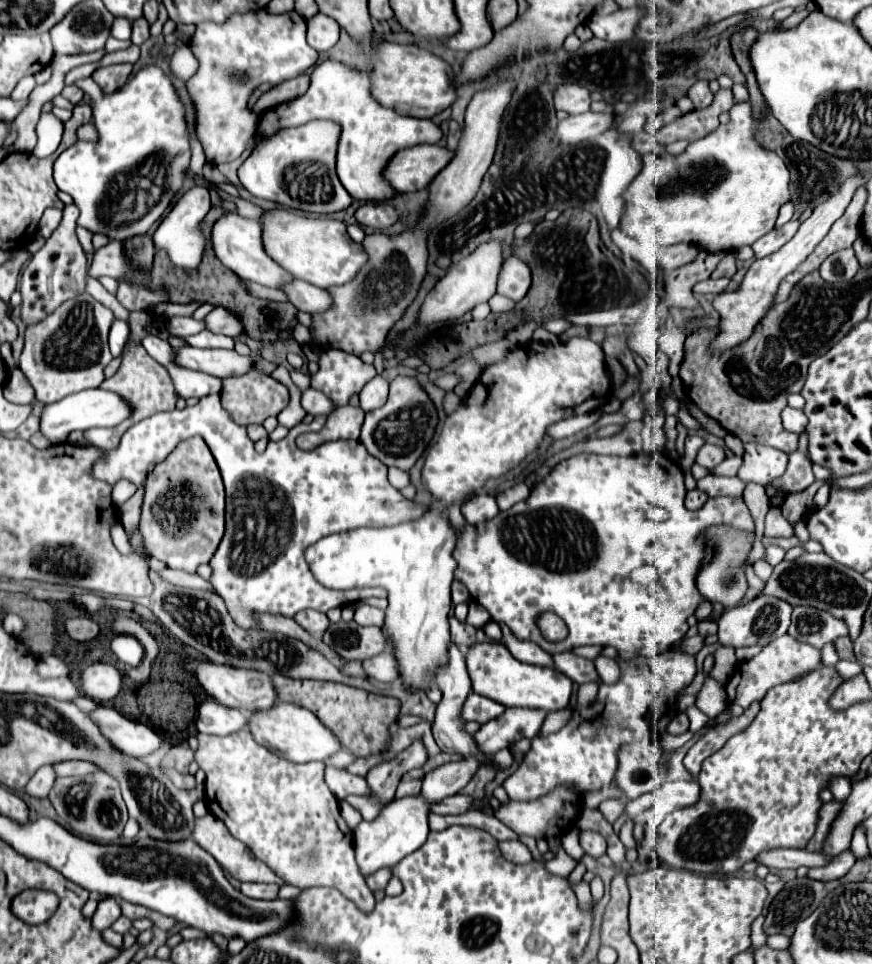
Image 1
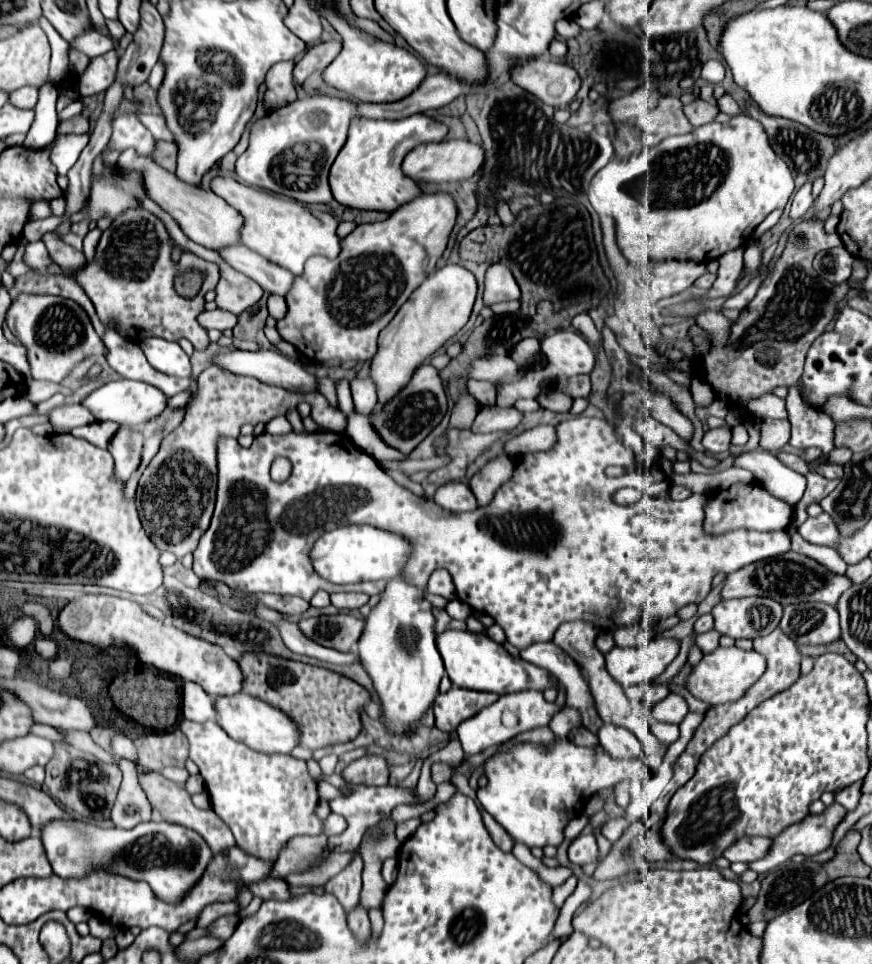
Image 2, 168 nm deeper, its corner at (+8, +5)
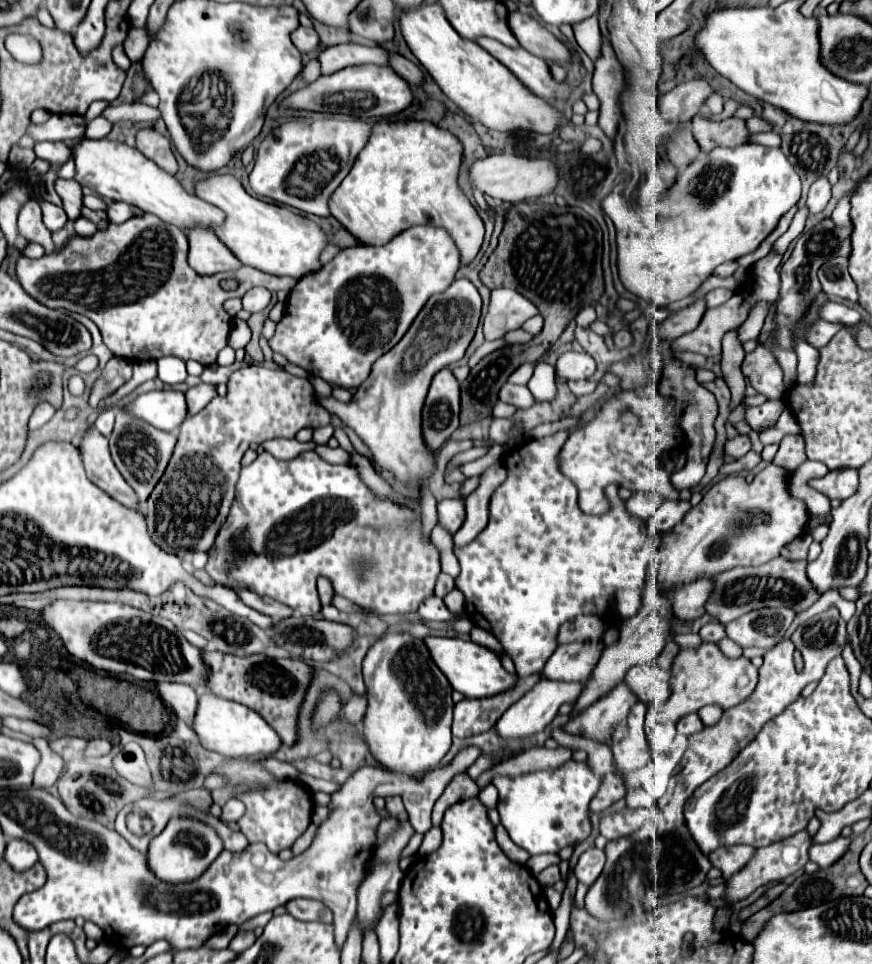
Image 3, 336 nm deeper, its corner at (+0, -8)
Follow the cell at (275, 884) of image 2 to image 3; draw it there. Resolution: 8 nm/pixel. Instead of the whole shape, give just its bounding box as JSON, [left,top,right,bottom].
[287,899,333,923]

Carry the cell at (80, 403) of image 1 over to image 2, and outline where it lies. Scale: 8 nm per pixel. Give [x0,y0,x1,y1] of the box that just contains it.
[81,378,167,426]

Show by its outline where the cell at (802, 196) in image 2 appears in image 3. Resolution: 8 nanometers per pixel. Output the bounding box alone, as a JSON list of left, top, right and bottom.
[807,177,831,213]

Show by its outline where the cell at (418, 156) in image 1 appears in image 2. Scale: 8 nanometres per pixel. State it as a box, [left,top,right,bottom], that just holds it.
[403,140,483,184]

